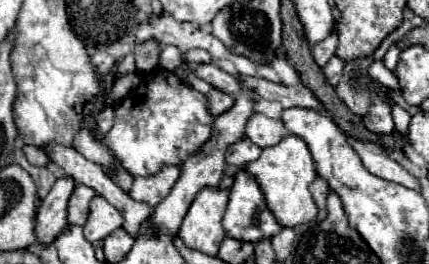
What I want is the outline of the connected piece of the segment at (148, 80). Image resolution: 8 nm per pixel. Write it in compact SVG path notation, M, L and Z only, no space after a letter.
M161 67L151 73L141 73L139 87L131 89L113 107L115 123L103 137L115 159L133 177L151 177L163 165L183 165L187 157L199 153L211 139L215 117L207 109L207 97L193 87L187 87L173 71Z

